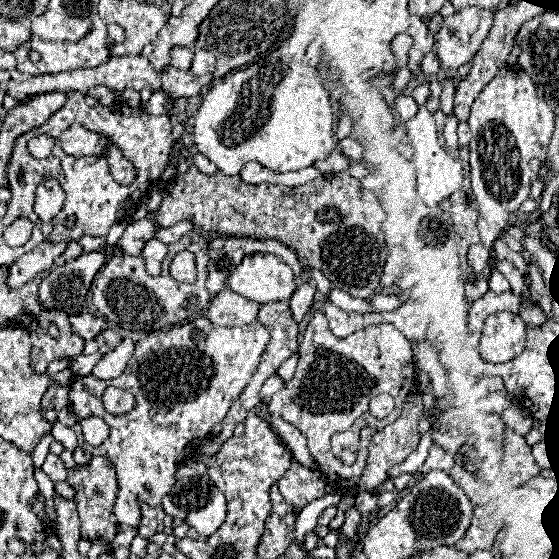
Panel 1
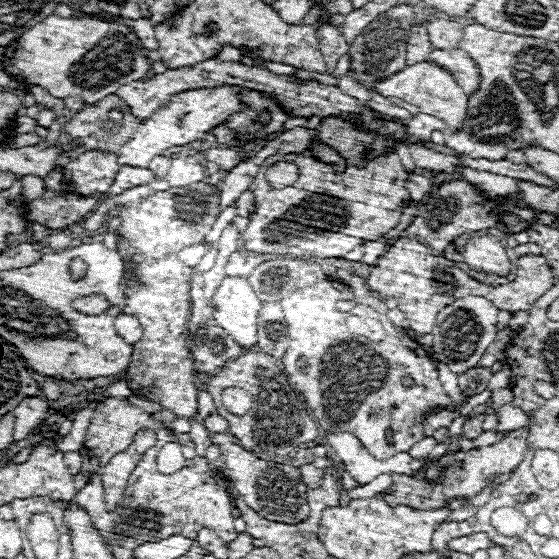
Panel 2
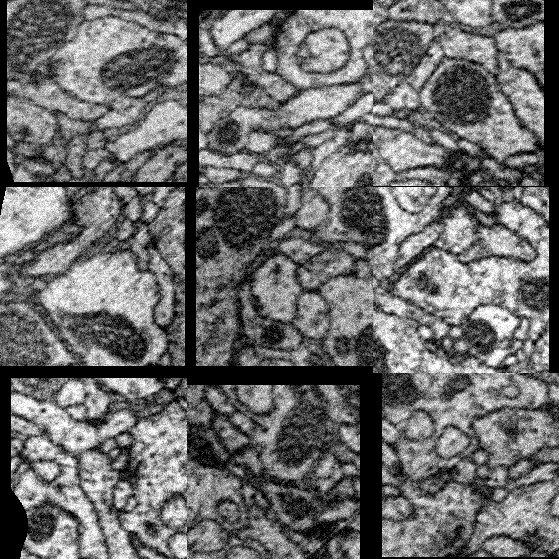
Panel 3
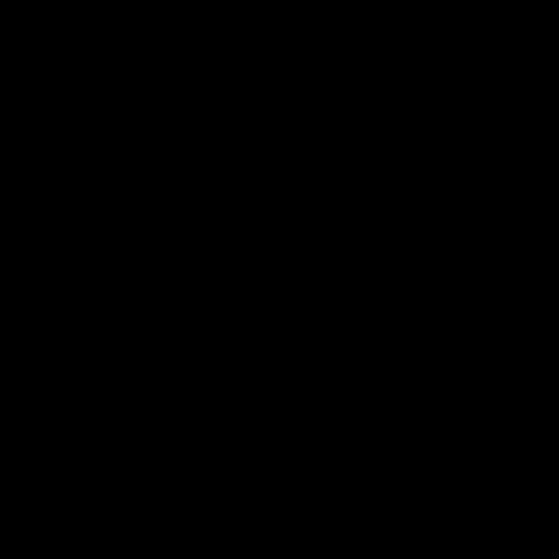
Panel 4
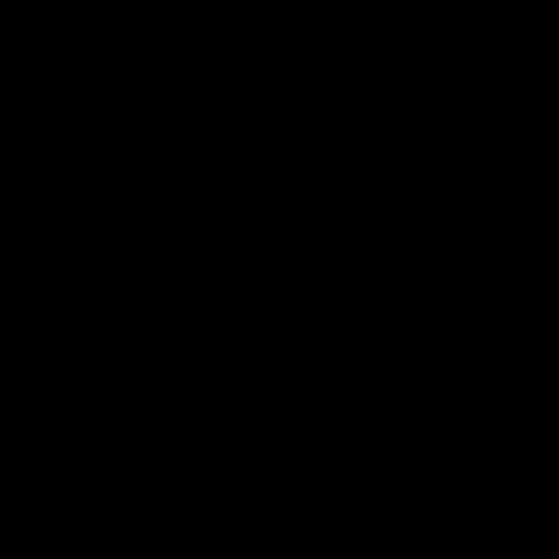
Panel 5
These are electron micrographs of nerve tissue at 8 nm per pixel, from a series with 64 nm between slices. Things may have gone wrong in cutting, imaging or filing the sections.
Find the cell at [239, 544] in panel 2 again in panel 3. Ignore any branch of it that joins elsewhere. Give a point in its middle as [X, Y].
[287, 554]

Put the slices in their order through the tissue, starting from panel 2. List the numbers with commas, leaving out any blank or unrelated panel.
2, 1, 3

